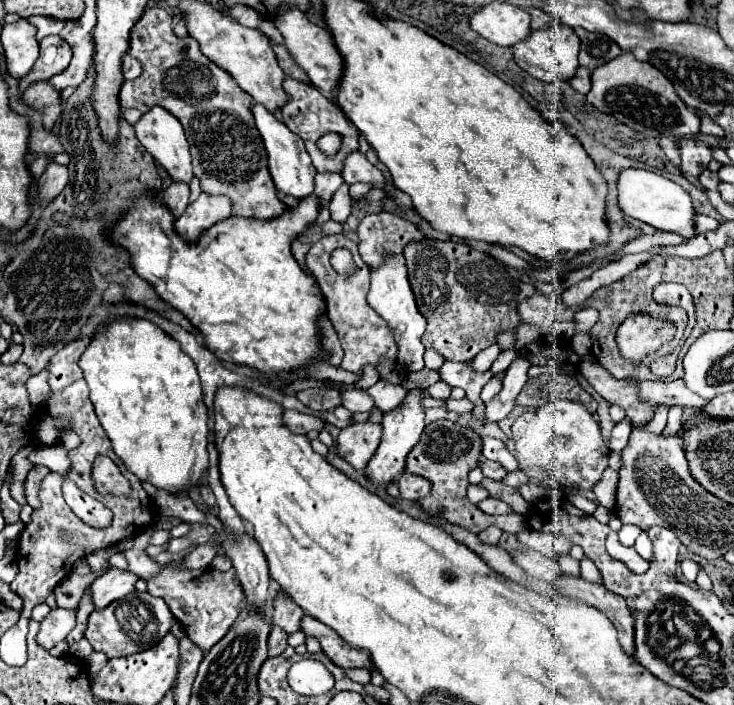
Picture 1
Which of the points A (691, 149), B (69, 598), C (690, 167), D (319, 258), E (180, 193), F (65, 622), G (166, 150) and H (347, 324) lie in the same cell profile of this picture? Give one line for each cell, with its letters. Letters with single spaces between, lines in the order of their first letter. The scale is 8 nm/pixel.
A C
B
D H
E
F
G

